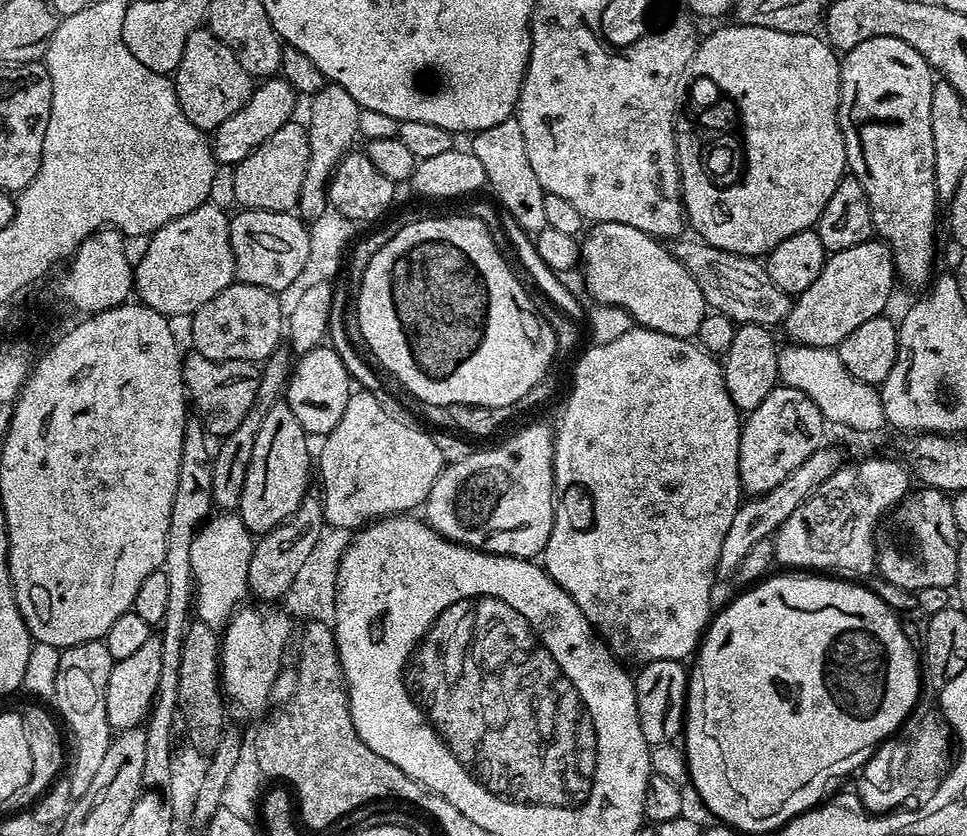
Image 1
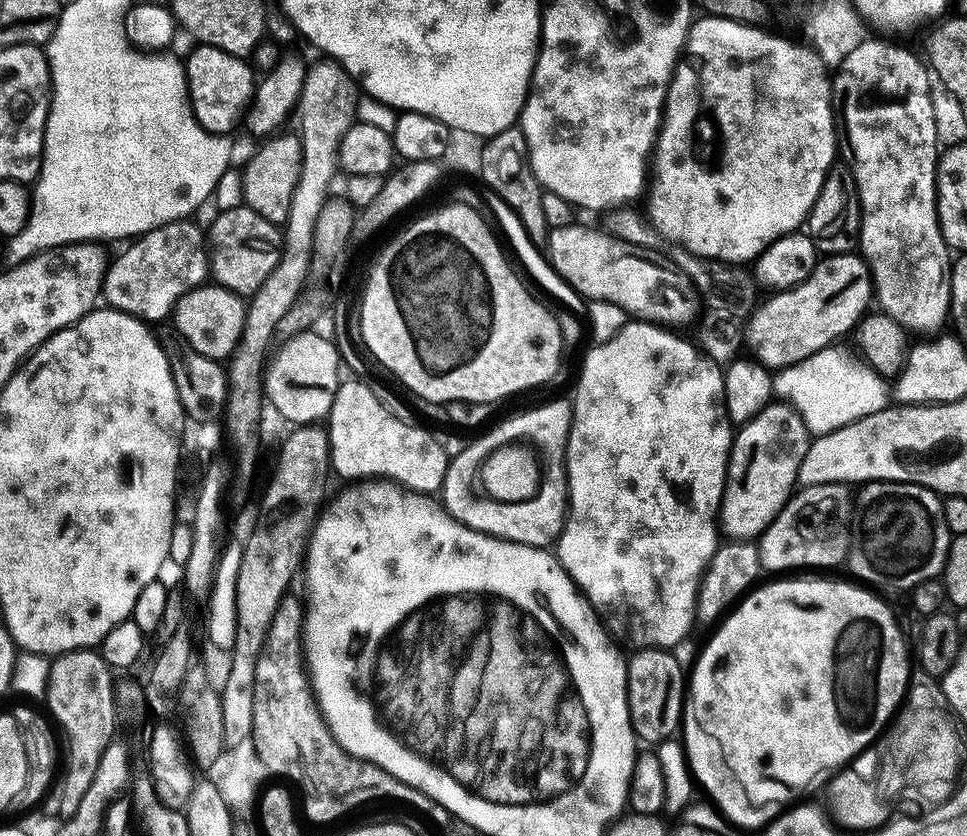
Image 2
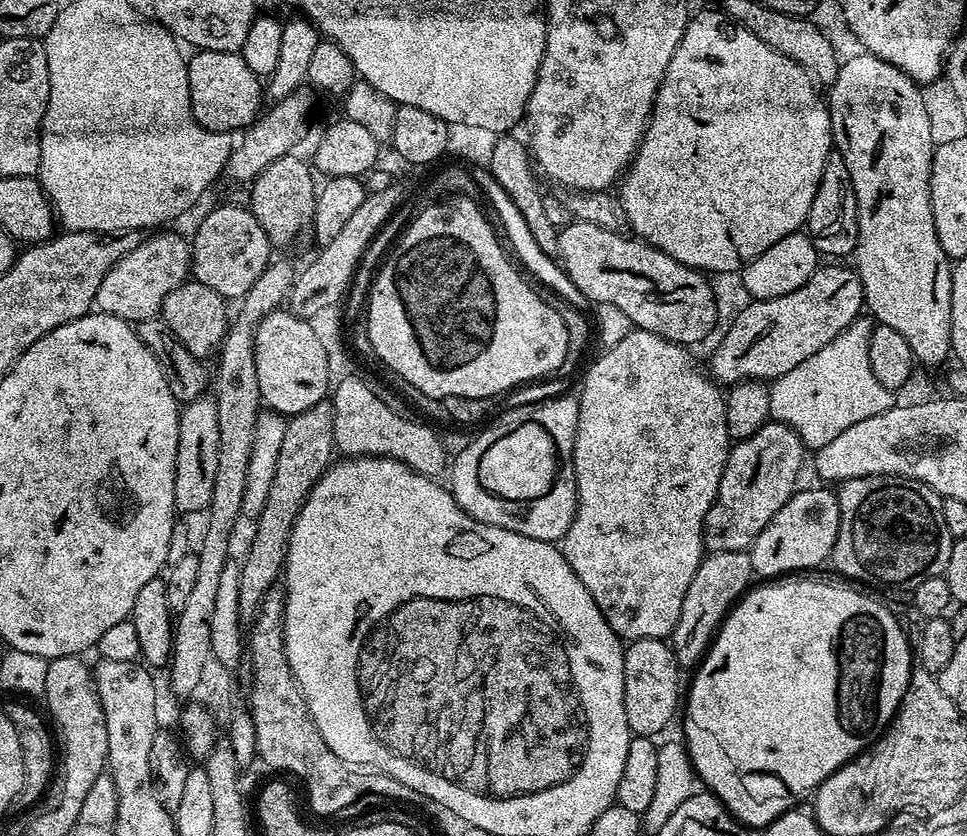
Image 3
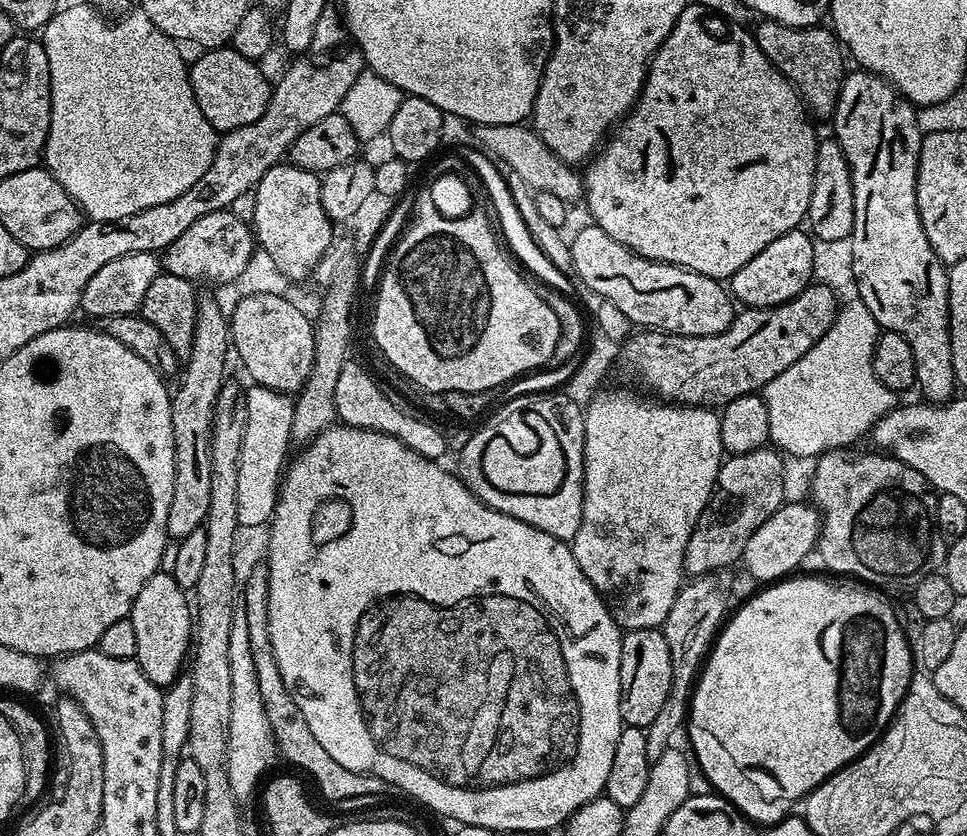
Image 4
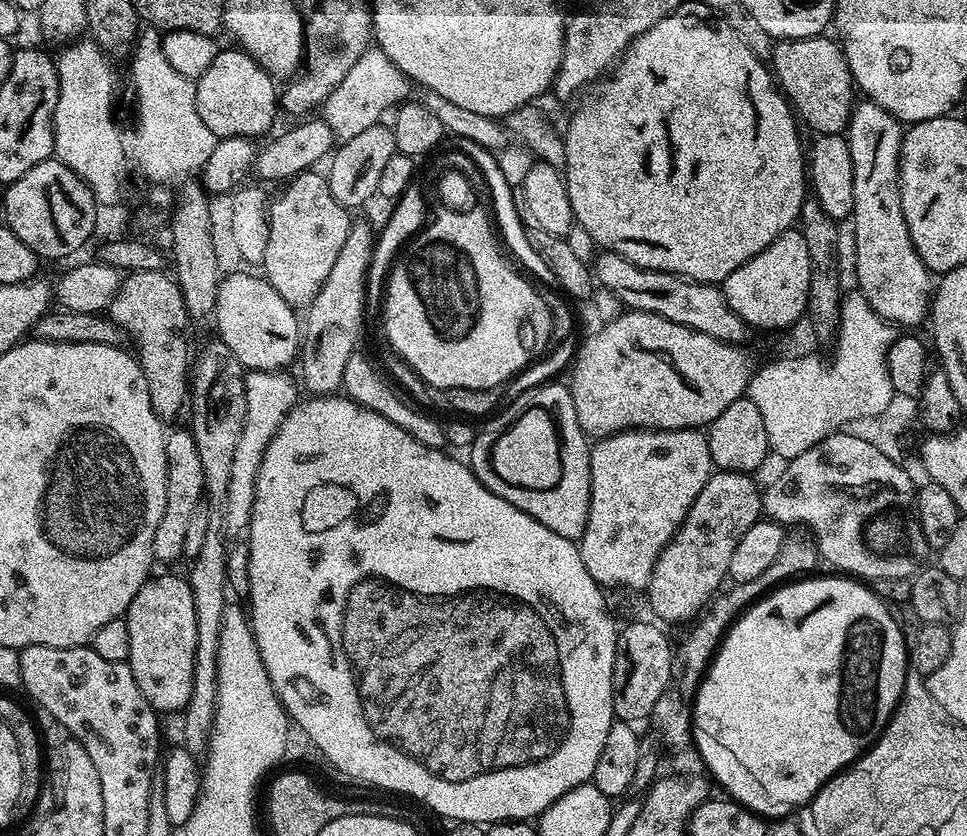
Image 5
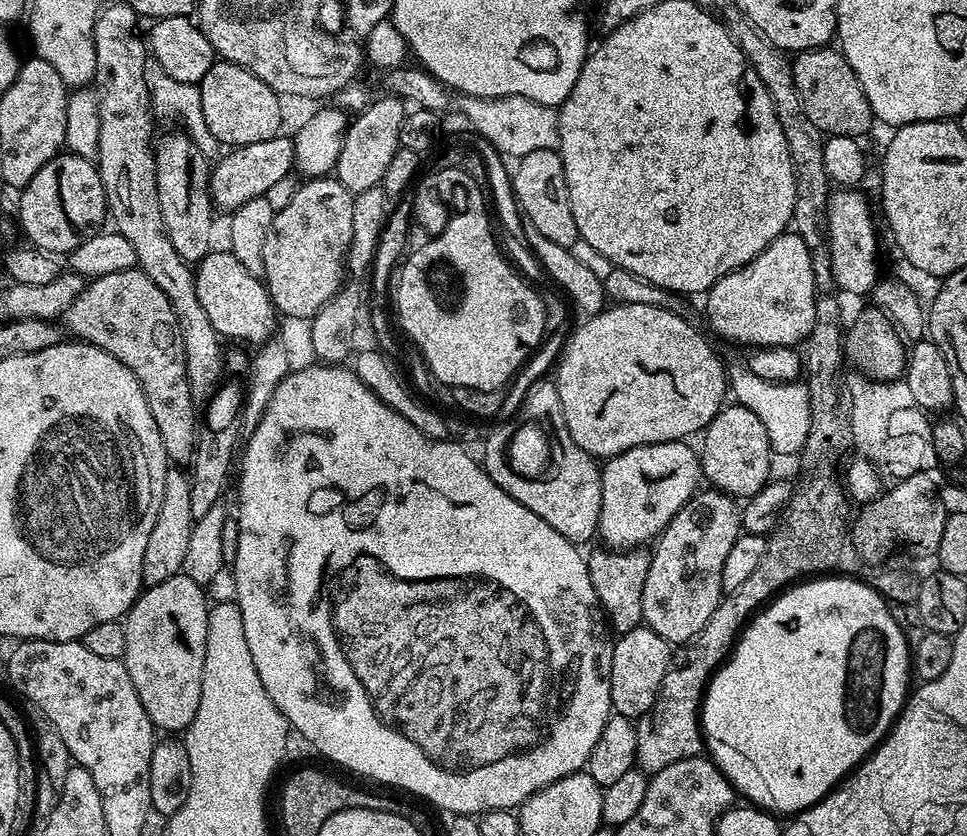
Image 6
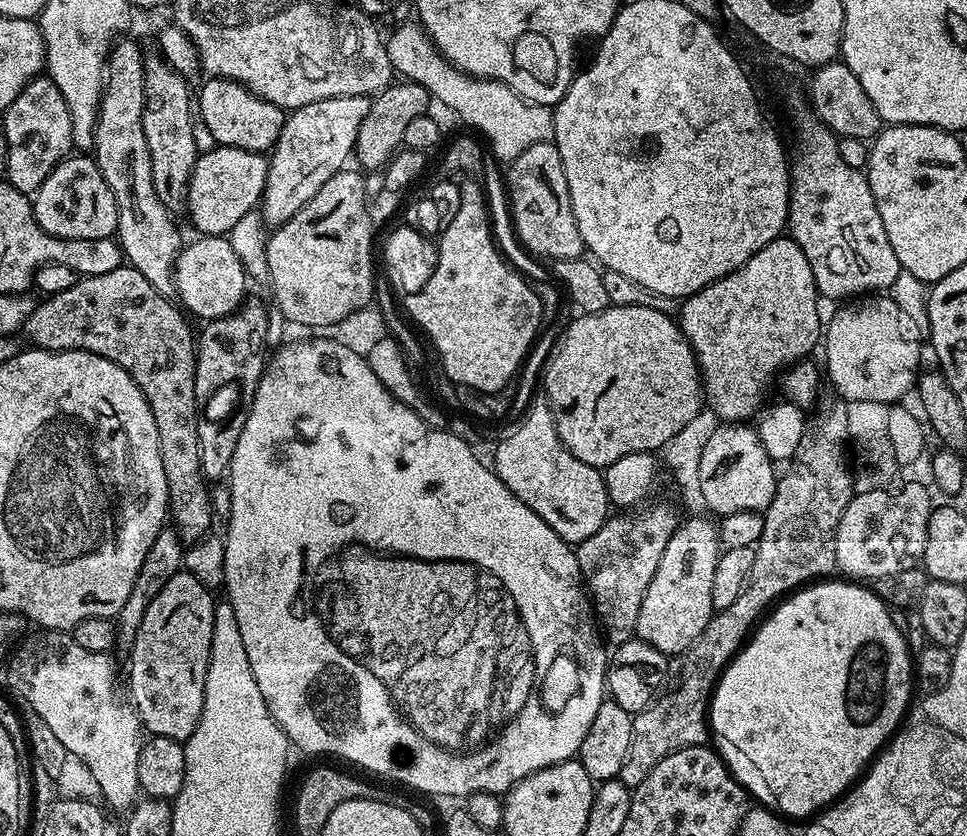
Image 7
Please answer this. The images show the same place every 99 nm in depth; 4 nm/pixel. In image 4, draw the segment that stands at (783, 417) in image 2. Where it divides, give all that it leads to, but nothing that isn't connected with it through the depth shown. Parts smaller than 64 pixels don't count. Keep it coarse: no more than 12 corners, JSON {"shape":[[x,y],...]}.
{"shape":[[772,446],[718,470],[684,571],[731,569],[750,534],[785,503]]}

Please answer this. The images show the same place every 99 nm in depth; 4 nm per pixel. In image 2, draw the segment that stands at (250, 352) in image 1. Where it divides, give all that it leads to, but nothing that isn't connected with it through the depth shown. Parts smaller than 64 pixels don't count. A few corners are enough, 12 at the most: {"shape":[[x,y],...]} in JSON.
{"shape":[[205,282],[170,320],[198,354],[224,362],[240,344],[245,297]]}

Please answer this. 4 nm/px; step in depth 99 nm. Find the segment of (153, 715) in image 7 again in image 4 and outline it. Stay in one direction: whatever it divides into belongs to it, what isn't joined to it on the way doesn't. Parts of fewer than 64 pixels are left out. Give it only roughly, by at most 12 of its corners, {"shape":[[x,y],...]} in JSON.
{"shape":[[155,572],[130,619],[142,674],[163,690],[194,640],[189,593]]}

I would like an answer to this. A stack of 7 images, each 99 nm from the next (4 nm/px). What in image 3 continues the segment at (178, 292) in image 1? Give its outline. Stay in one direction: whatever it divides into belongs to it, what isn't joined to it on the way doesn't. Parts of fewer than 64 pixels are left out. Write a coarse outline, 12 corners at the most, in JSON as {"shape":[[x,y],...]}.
{"shape":[[160,230],[102,278],[95,307],[129,322],[189,279],[192,246]]}

